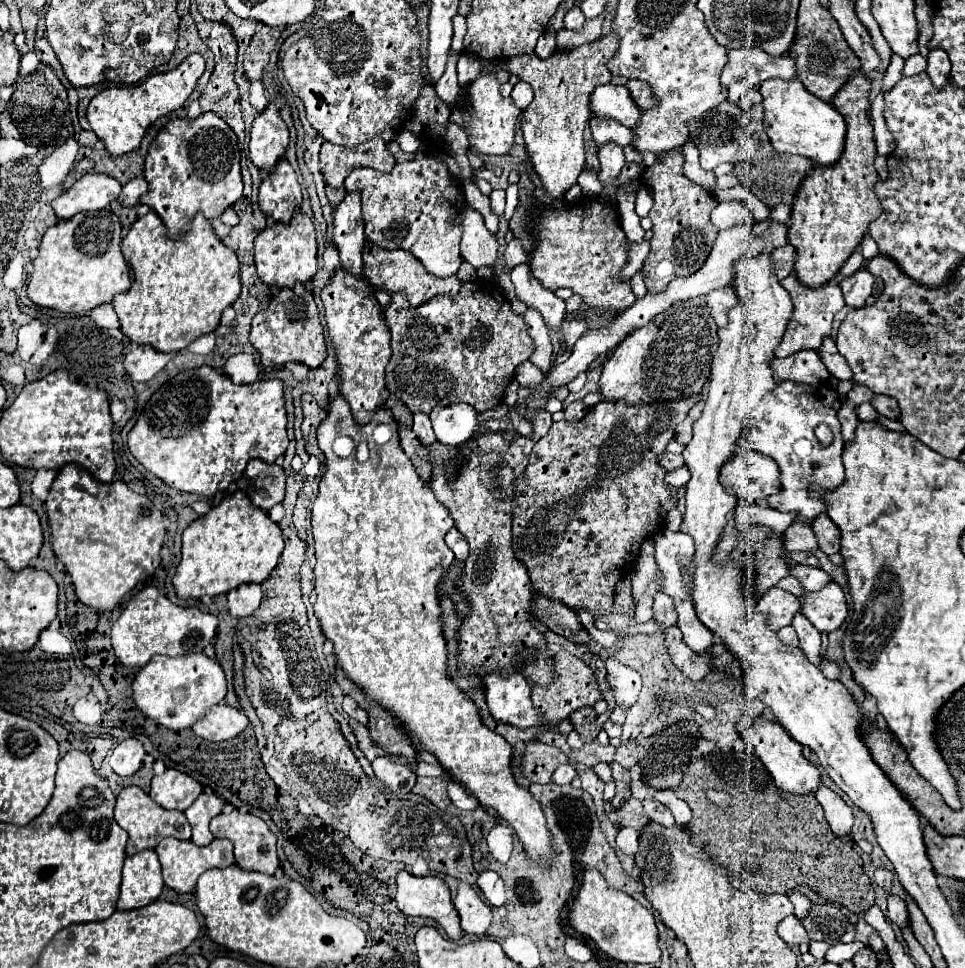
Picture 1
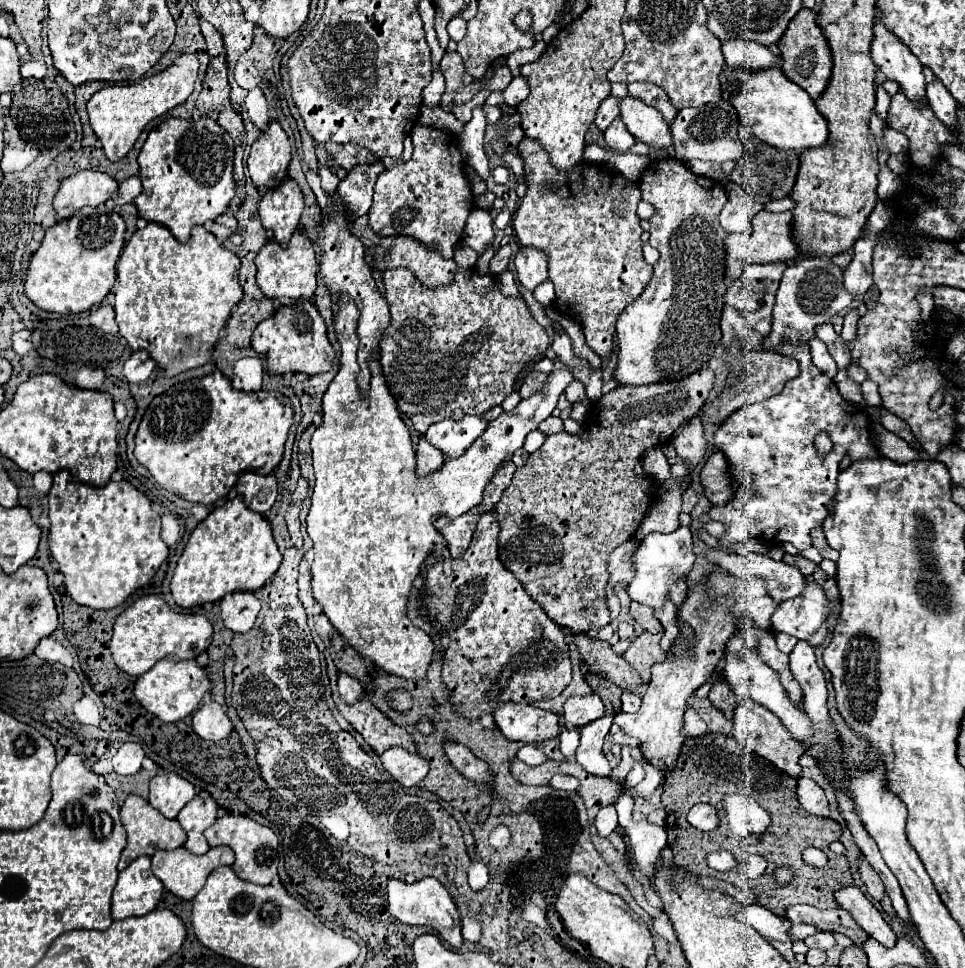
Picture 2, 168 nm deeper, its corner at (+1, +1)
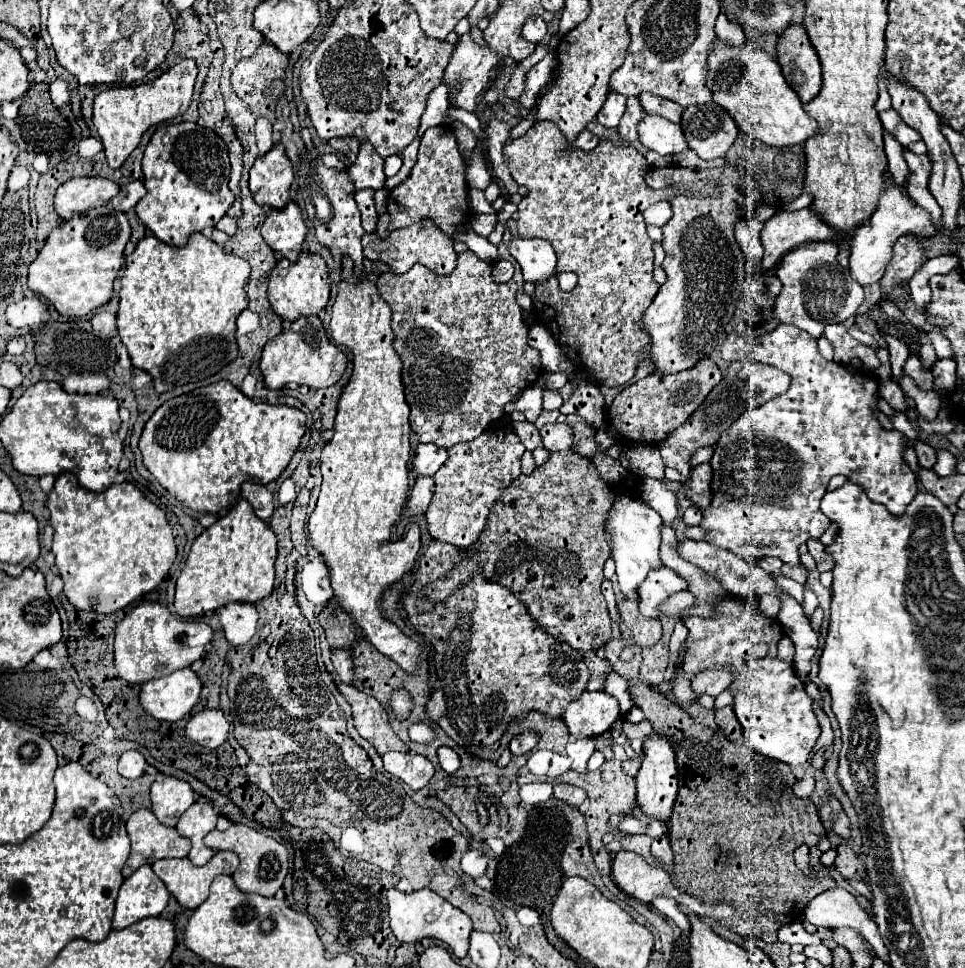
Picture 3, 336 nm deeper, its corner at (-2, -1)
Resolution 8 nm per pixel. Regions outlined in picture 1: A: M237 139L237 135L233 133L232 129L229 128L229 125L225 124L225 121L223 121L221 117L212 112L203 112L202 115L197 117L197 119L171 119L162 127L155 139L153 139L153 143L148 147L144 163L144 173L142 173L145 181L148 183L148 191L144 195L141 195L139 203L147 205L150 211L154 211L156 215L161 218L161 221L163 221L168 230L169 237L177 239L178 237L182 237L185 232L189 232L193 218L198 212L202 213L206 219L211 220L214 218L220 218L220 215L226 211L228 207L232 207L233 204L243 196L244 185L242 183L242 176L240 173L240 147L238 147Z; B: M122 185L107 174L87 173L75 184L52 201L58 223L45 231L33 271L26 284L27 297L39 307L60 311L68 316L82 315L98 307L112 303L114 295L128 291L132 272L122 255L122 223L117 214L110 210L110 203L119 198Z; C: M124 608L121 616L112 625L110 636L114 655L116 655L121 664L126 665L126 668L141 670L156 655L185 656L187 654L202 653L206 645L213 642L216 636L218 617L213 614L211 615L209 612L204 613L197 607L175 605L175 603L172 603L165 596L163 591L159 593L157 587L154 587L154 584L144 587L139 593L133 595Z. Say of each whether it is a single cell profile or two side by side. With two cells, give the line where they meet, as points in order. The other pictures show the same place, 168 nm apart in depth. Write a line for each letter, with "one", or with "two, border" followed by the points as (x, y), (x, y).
A: one
B: two, border (109, 208), (81, 210), (69, 218), (58, 220)
C: one

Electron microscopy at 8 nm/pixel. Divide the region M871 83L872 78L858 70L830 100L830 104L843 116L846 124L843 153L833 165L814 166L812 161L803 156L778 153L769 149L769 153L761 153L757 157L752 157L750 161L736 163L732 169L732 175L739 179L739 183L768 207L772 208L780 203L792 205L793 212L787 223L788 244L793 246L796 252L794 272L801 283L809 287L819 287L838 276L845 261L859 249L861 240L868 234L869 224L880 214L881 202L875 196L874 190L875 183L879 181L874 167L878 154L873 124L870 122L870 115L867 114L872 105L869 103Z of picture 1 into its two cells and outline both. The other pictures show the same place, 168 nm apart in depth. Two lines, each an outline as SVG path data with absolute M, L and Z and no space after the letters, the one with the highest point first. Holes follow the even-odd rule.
M860 70L853 73L847 82L839 89L839 92L830 100L830 104L842 116L846 124L845 144L841 157L833 165L813 166L807 177L803 178L801 185L796 189L797 194L792 203L791 218L788 221L788 244L793 246L795 256L795 274L801 283L809 287L819 287L833 277L838 276L848 257L859 249L861 240L868 234L868 227L878 217L881 202L875 196L875 183L879 181L874 167L876 156L876 144L874 141L873 124L870 115L867 114L869 103L869 91L871 90L872 78Z
M769 149L769 153L761 153L752 157L750 161L736 163L732 169L732 175L739 179L739 183L749 189L757 199L772 208L780 203L792 205L797 194L796 189L801 185L804 177L813 169L814 163L803 156L783 154Z

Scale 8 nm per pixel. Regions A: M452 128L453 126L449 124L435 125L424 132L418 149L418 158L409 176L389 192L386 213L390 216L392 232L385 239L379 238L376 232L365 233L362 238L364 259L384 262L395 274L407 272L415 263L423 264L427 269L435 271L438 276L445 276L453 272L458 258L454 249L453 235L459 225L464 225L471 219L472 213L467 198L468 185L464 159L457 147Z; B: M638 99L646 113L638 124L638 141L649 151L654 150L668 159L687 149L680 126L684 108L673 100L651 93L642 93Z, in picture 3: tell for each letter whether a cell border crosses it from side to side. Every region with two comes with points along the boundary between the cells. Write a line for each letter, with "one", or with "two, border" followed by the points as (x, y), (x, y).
A: two, border (392, 231), (399, 227), (405, 227), (411, 223), (427, 219), (431, 220), (452, 237)
B: two, border (646, 114), (651, 113), (666, 117), (679, 124)

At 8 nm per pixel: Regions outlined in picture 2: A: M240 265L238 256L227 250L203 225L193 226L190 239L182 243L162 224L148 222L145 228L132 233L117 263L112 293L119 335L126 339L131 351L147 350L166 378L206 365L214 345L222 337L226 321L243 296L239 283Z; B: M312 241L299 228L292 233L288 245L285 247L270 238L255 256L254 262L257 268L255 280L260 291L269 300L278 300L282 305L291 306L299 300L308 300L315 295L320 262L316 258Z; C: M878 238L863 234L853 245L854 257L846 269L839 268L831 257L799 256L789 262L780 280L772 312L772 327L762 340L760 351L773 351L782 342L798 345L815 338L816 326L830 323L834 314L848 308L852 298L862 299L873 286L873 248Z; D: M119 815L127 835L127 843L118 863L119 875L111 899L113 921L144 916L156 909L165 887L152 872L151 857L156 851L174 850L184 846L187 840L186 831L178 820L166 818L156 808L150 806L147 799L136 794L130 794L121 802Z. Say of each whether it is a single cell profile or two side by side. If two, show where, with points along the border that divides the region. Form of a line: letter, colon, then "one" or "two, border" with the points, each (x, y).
A: one
B: one
C: two, border (843, 269), (843, 287), (852, 297)
D: two, border (150, 857), (148, 855), (140, 855), (119, 871)

